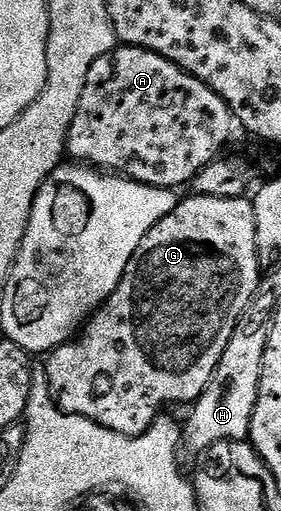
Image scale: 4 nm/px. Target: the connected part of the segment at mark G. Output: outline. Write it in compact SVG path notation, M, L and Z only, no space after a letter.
M189 194L186 200L184 197L175 206L175 210L171 210L171 214L167 214L167 218L159 221L147 234L147 238L139 242L139 250L135 250L119 286L115 286L115 290L105 299L105 303L86 320L85 327L79 335L59 346L54 352L48 353L46 360L49 361L44 361L43 367L49 379L49 392L53 396L53 401L67 414L82 416L112 432L124 436L143 435L153 425L153 421L162 415L163 410L168 409L165 408L168 404L189 406L203 395L205 387L212 382L213 375L217 373L217 367L223 358L223 350L227 350L227 342L231 342L243 310L247 310L247 306L253 301L253 295L257 293L262 275L263 265L259 262L255 246L255 210L252 199L229 199L196 194Z

